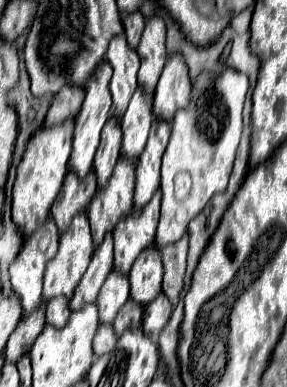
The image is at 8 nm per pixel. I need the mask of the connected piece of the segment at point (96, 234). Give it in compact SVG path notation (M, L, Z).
M121 156L107 186L97 190L87 208L95 246L103 242L103 236L115 228L115 222L119 222L119 218L127 216L127 212L133 210L133 186L135 162Z

